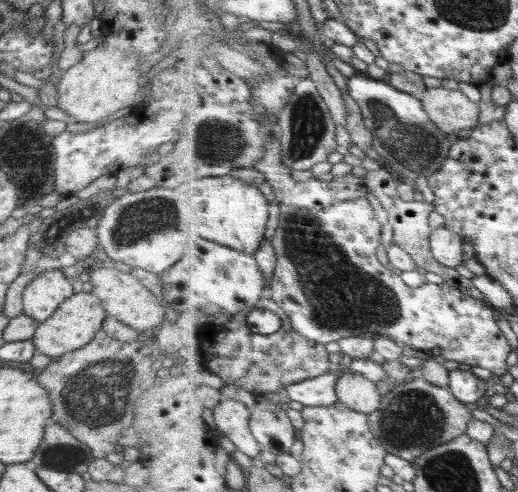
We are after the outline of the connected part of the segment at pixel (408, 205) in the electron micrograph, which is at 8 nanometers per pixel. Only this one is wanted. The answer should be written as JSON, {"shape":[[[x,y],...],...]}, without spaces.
{"shape":[[[384,167],[380,171],[368,170],[365,181],[369,191],[379,199],[381,205],[388,211],[389,223],[394,229],[394,241],[404,249],[407,249],[420,267],[440,275],[446,282],[456,288],[460,288],[464,293],[489,303],[486,294],[474,283],[472,278],[468,279],[468,277],[460,275],[458,269],[440,263],[440,260],[433,256],[431,237],[435,230],[432,228],[430,221],[432,212],[435,211],[434,203],[428,203],[421,198],[414,201],[406,201],[398,191],[399,180],[394,179],[394,174],[389,173]]]}

